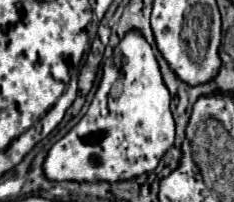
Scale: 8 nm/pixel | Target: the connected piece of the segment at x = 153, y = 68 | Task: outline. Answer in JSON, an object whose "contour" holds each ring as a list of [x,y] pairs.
{"contour":[[[129,31],[123,41],[113,49],[113,55],[103,65],[103,79],[99,89],[89,105],[89,111],[81,117],[81,121],[57,143],[51,145],[47,157],[43,161],[43,173],[49,181],[77,181],[77,183],[93,183],[93,181],[129,181],[143,173],[149,173],[157,167],[159,159],[173,147],[175,141],[175,121],[169,109],[169,91],[163,85],[161,71],[155,59],[153,49],[143,39],[141,33]]]}

